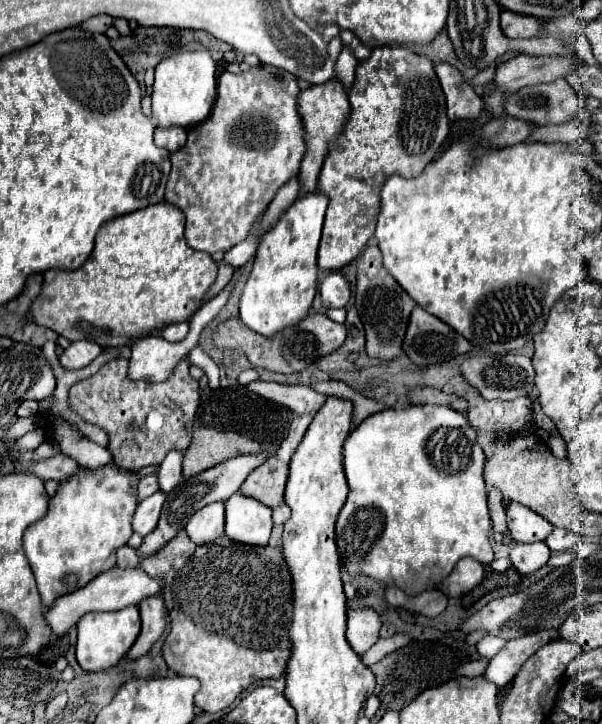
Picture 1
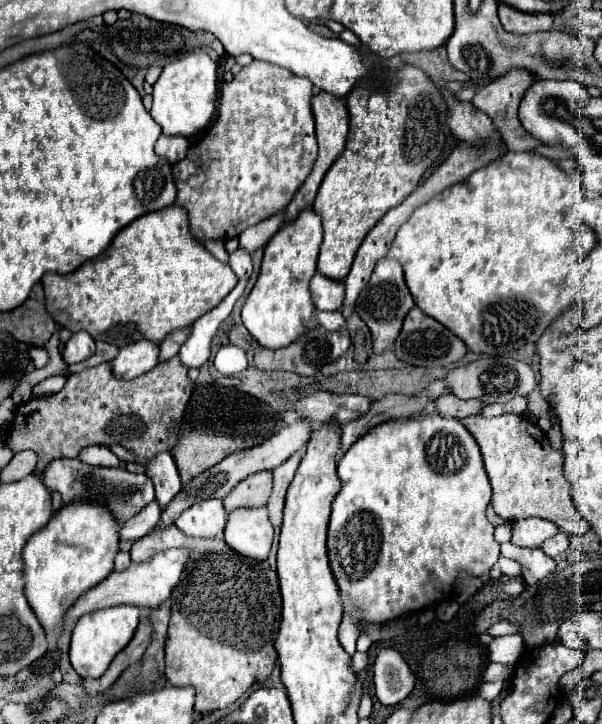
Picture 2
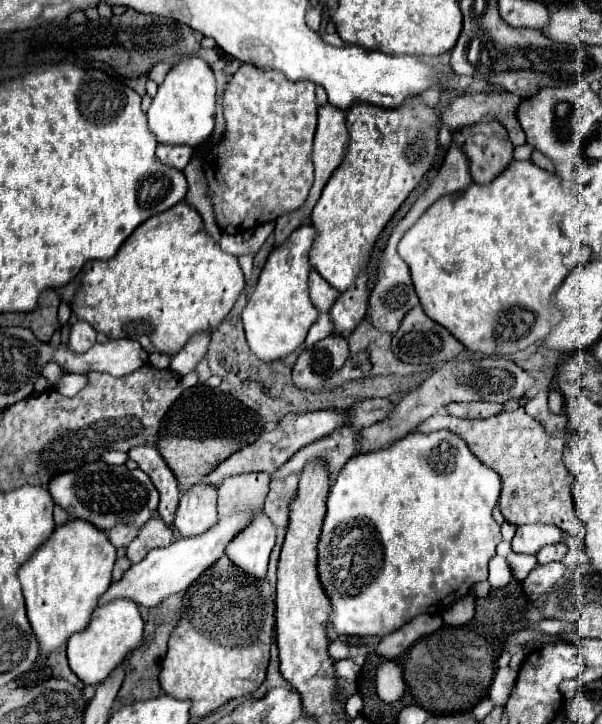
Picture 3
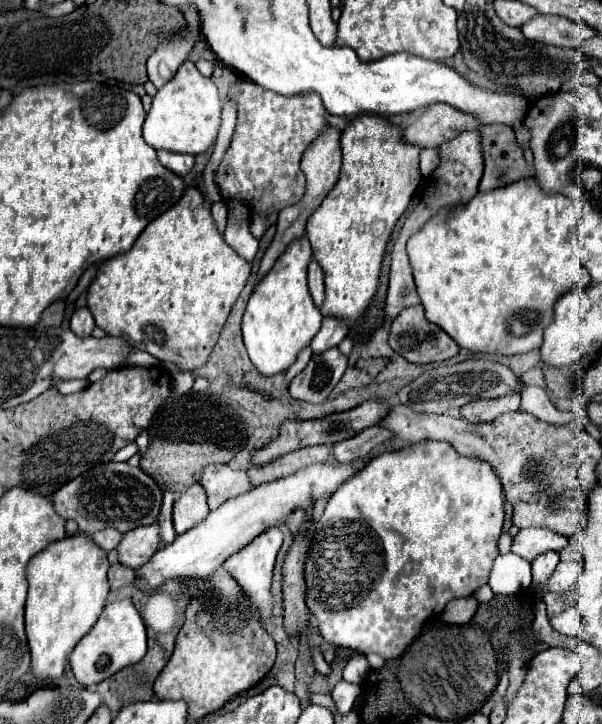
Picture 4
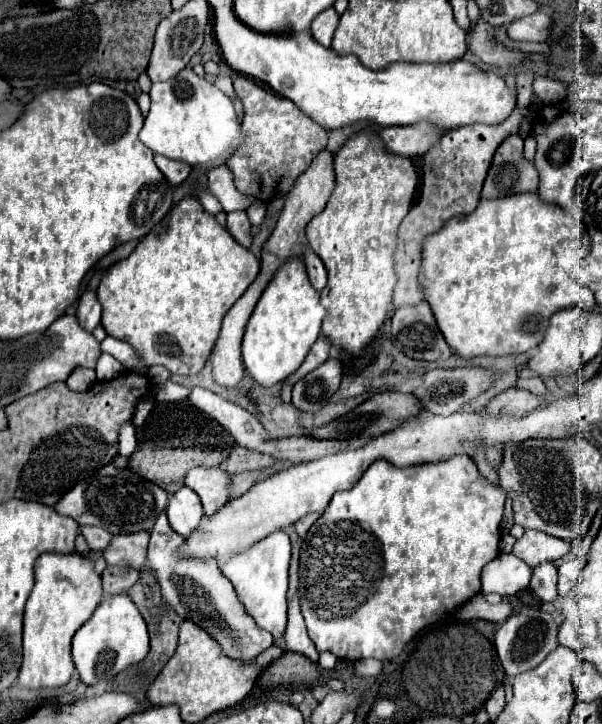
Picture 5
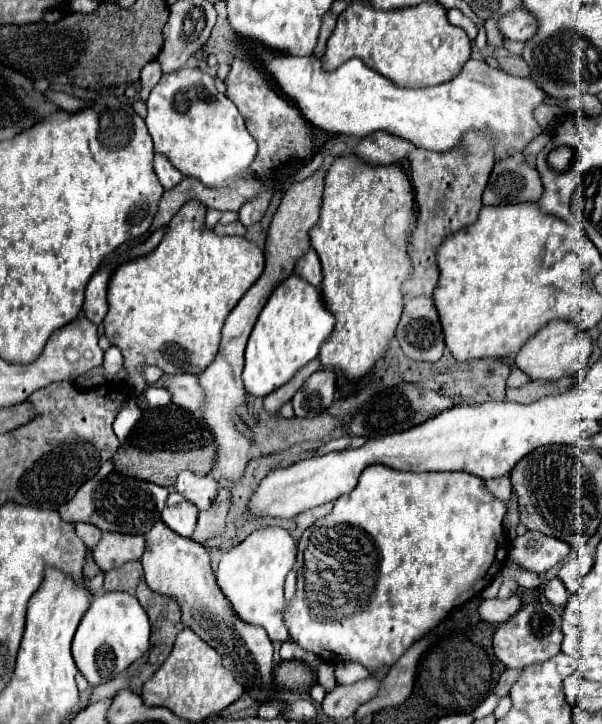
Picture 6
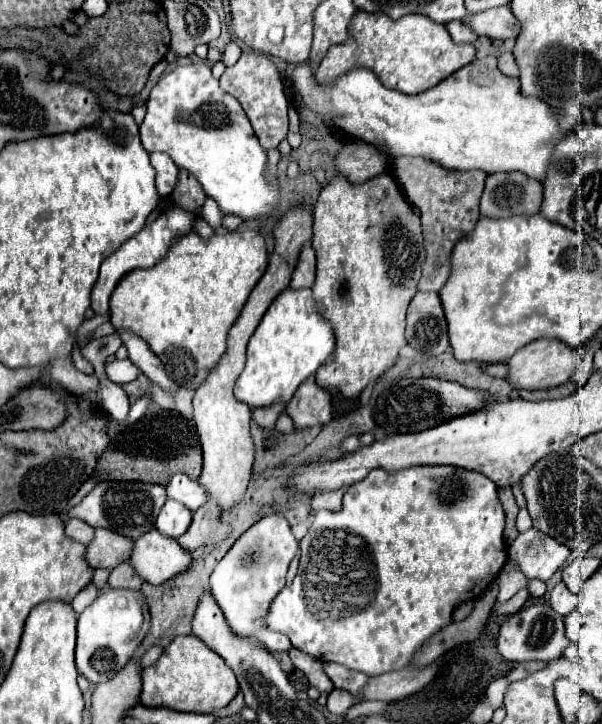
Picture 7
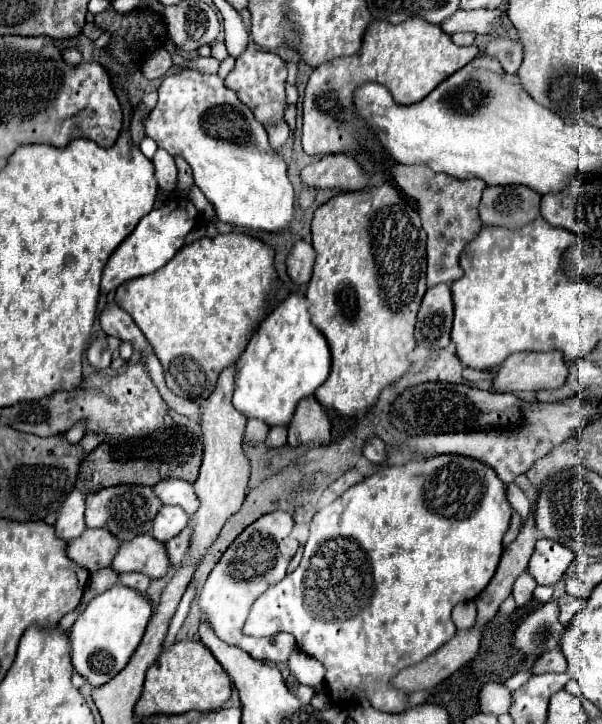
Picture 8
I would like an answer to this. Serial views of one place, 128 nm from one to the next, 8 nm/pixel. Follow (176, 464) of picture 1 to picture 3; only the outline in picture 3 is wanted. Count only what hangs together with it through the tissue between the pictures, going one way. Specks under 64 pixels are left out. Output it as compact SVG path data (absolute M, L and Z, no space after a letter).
M136 446L128 450L128 458L132 458L140 470L144 470L150 480L154 482L156 490L160 492L160 504L158 504L158 514L166 524L172 524L176 506L180 502L180 490L178 482L164 462L162 454L158 452L156 446Z

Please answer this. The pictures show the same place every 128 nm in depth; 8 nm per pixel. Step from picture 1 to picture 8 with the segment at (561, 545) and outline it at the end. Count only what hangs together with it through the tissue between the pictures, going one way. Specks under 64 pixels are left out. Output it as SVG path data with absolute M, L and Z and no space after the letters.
M562 594L562 596L558 598L558 606L560 606L560 622L562 622L562 626L568 626L570 618L572 618L576 612L580 612L580 610L584 608L584 604L586 604L586 600L574 598L574 596L570 596L570 594Z

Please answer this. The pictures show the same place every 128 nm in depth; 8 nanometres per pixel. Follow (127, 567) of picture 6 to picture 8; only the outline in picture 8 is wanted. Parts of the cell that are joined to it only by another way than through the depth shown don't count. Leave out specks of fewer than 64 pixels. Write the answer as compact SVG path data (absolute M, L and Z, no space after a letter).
M128 572L128 574L118 574L118 584L134 588L142 594L146 594L146 588L150 584L150 578L146 574L136 574L136 572Z

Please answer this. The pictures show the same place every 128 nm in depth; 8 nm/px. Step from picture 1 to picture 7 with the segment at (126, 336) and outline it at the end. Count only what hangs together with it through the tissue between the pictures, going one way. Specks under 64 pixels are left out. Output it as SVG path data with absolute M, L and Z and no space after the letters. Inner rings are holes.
M186 170L180 172L180 178L172 192L172 198L182 210L192 213L195 216L195 221L200 219L199 212L206 200L206 194L204 194L202 186ZM194 230L176 238L168 254L152 268L128 272L116 286L110 298L110 322L116 330L128 330L140 336L148 348L162 360L166 372L182 388L196 390L208 372L216 366L220 356L226 352L226 336L236 322L240 308L248 300L252 288L260 280L268 266L268 252L264 238L254 230L236 230L226 236L202 238Z

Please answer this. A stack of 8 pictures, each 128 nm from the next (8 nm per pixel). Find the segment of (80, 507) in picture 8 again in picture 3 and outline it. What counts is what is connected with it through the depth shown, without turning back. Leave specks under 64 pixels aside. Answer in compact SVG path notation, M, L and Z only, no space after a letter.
M120 524L120 526L114 526L112 530L108 530L108 538L110 538L110 542L112 542L116 548L120 548L120 546L128 546L128 544L136 538L138 532L140 532L138 526Z

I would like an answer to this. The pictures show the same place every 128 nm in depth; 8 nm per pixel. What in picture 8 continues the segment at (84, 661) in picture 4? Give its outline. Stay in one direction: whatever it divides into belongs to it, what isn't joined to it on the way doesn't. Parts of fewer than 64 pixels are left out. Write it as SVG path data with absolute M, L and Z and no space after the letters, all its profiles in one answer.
M114 584L104 594L92 598L70 630L74 670L92 686L102 686L112 680L128 664L130 656L140 644L150 616L152 606L148 598L142 596L138 590L120 584Z

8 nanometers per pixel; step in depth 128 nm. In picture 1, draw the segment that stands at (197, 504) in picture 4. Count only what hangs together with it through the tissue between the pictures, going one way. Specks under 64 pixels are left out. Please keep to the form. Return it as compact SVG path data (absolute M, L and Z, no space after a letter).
M214 502L198 510L186 524L192 542L214 542L224 534L224 502Z

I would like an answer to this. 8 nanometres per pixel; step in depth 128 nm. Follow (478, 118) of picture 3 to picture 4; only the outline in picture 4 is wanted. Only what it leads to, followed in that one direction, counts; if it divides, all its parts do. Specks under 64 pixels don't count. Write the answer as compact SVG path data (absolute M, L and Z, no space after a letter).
M432 104L404 128L404 140L422 148L436 148L464 130L478 130L480 122L448 104Z

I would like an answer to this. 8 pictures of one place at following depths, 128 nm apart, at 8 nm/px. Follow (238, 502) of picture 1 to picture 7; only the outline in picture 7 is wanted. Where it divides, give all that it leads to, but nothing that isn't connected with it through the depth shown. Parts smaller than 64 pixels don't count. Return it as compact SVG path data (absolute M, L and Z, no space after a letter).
M280 514L264 516L252 528L248 528L236 544L228 550L228 554L216 564L210 576L210 592L218 606L222 608L226 622L238 636L256 638L270 652L288 652L290 640L274 630L264 626L264 614L268 614L268 606L272 598L284 588L284 576L288 564L298 552L298 540L290 532L290 524Z

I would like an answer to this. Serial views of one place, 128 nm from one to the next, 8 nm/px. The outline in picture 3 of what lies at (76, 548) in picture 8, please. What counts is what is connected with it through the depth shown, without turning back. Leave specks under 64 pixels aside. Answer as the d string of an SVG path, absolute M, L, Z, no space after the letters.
M160 516L150 518L144 528L140 530L140 534L134 538L132 544L128 544L128 552L126 556L130 558L132 564L140 562L150 550L154 550L156 546L168 546L176 540L176 532L172 526L168 526Z

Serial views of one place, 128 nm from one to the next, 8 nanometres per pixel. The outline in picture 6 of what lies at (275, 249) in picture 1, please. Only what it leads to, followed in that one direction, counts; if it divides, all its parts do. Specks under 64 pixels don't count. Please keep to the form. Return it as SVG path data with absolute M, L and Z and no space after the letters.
M290 274L276 286L272 298L268 298L246 344L246 366L242 374L246 392L252 396L266 396L284 386L296 370L318 356L320 346L330 336L332 328L334 316L326 310L320 290L302 282L300 276Z

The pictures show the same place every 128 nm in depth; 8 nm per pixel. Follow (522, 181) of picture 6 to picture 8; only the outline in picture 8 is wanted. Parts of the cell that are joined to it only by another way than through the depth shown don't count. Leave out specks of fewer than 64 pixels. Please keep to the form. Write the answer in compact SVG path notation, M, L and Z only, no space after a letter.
M486 186L480 200L480 220L486 226L518 228L540 216L540 194L528 186Z

